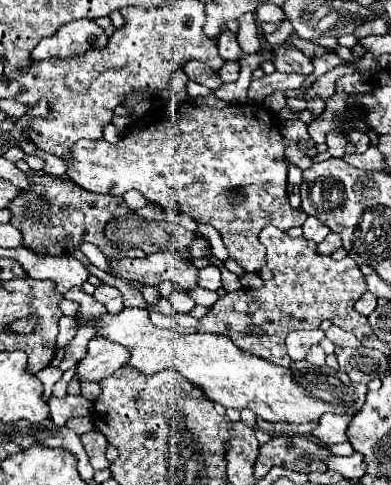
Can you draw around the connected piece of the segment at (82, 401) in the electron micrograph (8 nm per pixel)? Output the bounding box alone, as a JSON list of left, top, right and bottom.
[49,395,93,427]

